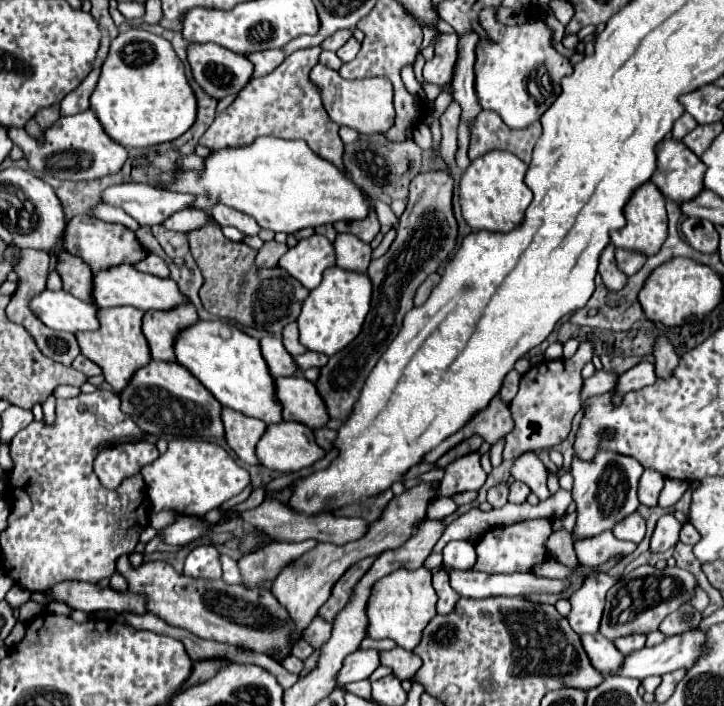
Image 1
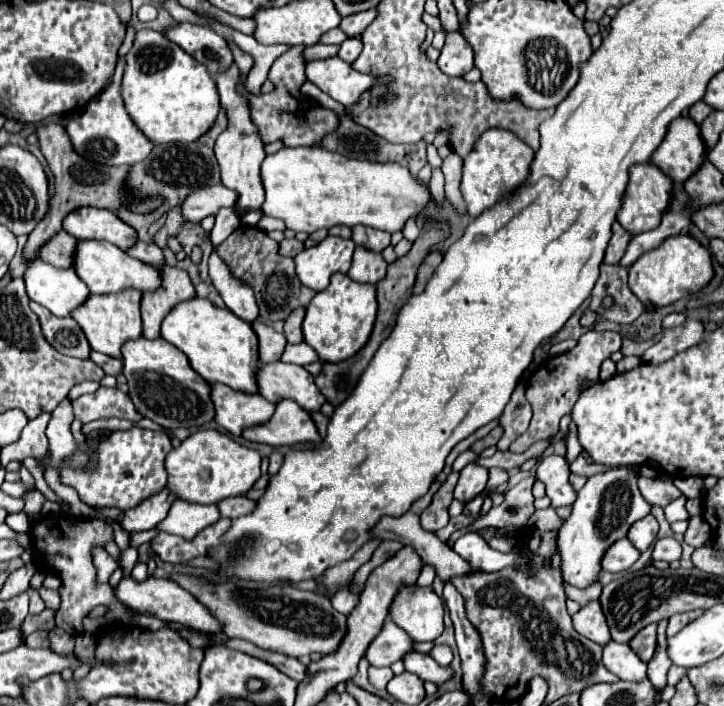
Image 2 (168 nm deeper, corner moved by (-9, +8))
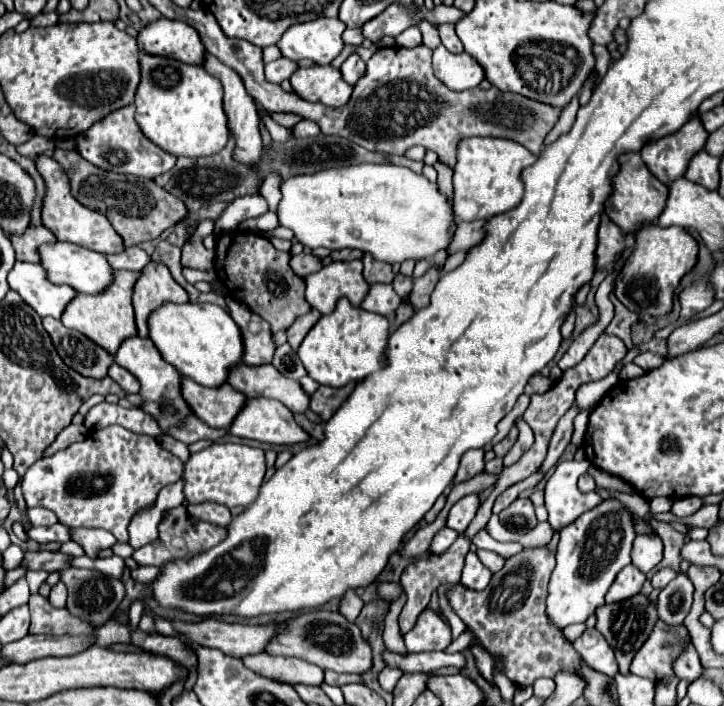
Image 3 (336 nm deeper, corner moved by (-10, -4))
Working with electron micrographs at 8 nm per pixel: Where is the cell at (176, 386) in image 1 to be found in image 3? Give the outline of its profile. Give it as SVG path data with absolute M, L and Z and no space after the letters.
M133 336L129 340L125 340L115 356L115 362L121 366L121 368L127 368L141 384L141 390L139 390L139 396L143 398L143 404L141 404L141 410L151 414L161 426L163 432L169 432L169 428L181 428L185 418L193 416L193 410L191 406L183 400L183 394L181 394L181 376L177 372L177 368L171 368L171 364L167 364L163 360L163 356L159 356L159 350L155 348L155 344L151 344L151 340L143 340L139 336Z

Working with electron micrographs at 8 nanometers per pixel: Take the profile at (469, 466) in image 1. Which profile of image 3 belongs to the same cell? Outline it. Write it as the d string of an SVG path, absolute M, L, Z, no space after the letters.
M469 494L469 496L463 496L449 512L449 518L447 518L447 526L457 530L457 532L463 532L469 522L473 520L477 508L479 508L479 496L477 494Z

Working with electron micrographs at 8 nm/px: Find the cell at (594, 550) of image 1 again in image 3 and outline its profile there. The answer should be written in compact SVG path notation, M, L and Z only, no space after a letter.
M629 564L627 568L623 568L623 572L619 572L619 576L615 578L615 584L609 588L605 600L609 604L627 600L627 598L635 596L637 592L641 592L643 582L645 582L645 574L639 572L639 568L635 568L633 564Z

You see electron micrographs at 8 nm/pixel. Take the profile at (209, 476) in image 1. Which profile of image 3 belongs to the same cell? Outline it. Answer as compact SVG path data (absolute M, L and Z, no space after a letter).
M211 444L209 448L191 454L185 462L183 482L185 498L189 504L217 502L229 508L249 506L257 500L259 488L265 476L265 456L261 448L251 448L245 444Z

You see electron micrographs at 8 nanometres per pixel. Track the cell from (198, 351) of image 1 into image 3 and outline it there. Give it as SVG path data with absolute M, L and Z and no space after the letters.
M163 304L149 318L149 336L161 356L173 364L179 374L201 386L219 388L227 382L231 368L243 358L243 338L235 320L217 304Z

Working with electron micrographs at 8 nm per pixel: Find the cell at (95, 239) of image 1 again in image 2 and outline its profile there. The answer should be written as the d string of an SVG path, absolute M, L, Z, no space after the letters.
M90 206L72 210L64 218L62 228L70 232L74 238L106 240L122 250L130 248L130 244L138 240L136 232L128 224L124 224L112 210L100 210Z

